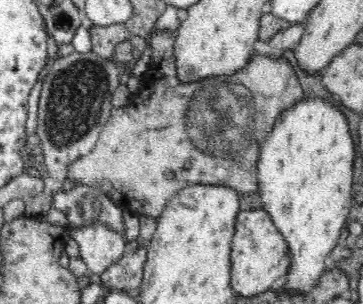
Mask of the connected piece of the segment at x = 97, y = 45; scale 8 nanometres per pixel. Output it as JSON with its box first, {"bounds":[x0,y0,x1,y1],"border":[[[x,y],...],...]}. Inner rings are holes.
{"bounds":[89,23,131,59],"border":[[[124,23],[111,26],[94,26],[89,29],[91,41],[91,53],[102,58],[112,59],[115,47],[131,37],[131,32]]]}

